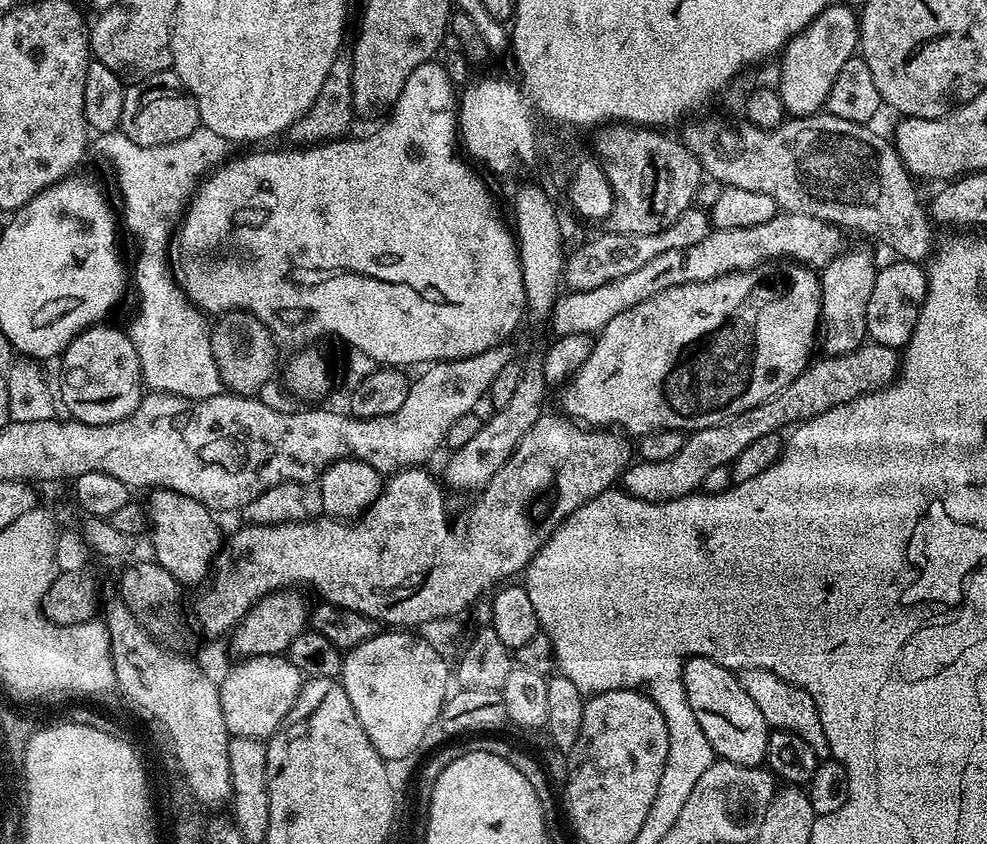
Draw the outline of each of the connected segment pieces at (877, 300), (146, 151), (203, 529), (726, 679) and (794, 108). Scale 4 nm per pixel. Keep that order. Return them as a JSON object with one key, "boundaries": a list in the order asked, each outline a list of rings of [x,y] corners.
{"boundaries":[[[[902,259],[895,263],[881,267],[876,273],[872,293],[866,302],[866,332],[875,343],[900,350],[916,329],[920,305],[928,293],[928,275],[919,263]]],[[[201,126],[186,134],[186,138],[162,146],[138,146],[130,142],[124,132],[113,130],[97,140],[95,137],[94,152],[95,148],[116,171],[116,184],[124,199],[123,227],[125,224],[140,239],[136,273],[130,276],[131,283],[132,280],[136,283],[136,313],[126,324],[126,331],[130,342],[134,342],[134,350],[138,350],[143,383],[157,392],[169,392],[191,400],[221,395],[225,386],[218,374],[218,362],[214,362],[209,317],[176,283],[169,261],[164,257],[164,245],[169,243],[174,228],[174,220],[172,224],[168,216],[175,214],[176,204],[183,205],[189,199],[198,177],[229,155],[230,142],[214,134],[214,130]]],[[[158,488],[151,494],[153,496],[146,501],[146,520],[150,525],[150,532],[152,528],[151,555],[154,560],[181,585],[196,584],[204,575],[205,579],[218,551],[213,513],[202,506],[202,502],[169,488]]],[[[701,656],[687,657],[683,663],[681,680],[684,683],[685,700],[698,720],[702,734],[706,734],[706,742],[710,742],[713,753],[721,760],[761,767],[770,727],[759,713],[758,706],[751,701],[750,695],[743,690],[737,673]]],[[[832,2],[812,19],[808,27],[803,28],[784,45],[779,57],[781,60],[778,93],[785,113],[796,118],[810,116],[819,113],[827,105],[830,86],[834,86],[838,70],[846,66],[851,56],[857,55],[859,38],[857,13],[852,13],[844,4]]]]}

